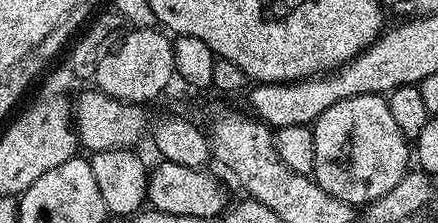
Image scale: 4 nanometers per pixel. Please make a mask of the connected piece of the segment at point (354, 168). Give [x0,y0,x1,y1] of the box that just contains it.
[312,95,412,205]

